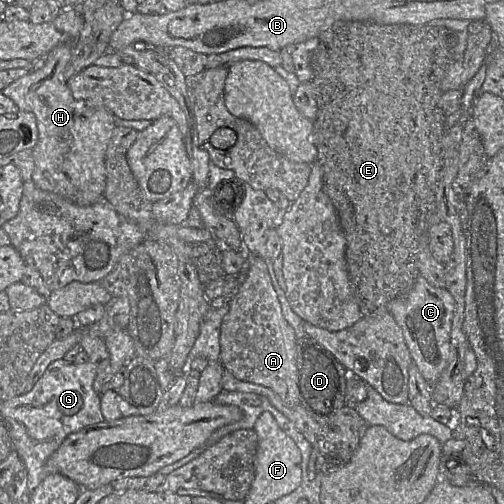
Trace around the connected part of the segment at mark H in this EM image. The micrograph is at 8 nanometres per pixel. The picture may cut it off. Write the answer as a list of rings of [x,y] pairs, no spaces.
[[[63,9],[52,23],[58,31],[65,35],[67,41],[54,47],[43,58],[38,68],[1,90],[19,109],[31,112],[36,117],[38,139],[32,148],[35,168],[31,181],[40,189],[60,195],[81,206],[93,204],[104,197],[106,148],[116,127],[115,116],[109,110],[86,106],[77,101],[67,85],[64,73],[71,60],[72,43],[79,38],[84,22],[84,16],[81,13],[71,9]]]

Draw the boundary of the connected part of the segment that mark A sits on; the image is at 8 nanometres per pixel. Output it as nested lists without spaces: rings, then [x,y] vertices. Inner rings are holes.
[[[246,253],[246,259],[249,261],[246,277],[241,281],[236,296],[229,301],[229,310],[221,323],[219,361],[237,379],[268,387],[278,394],[288,407],[297,406],[300,404],[300,394],[295,330],[282,314],[265,259],[249,253]]]

